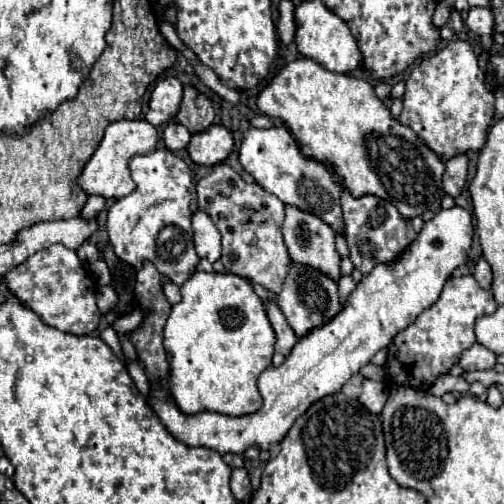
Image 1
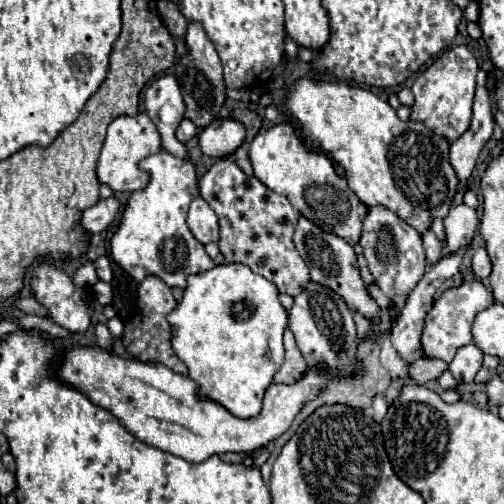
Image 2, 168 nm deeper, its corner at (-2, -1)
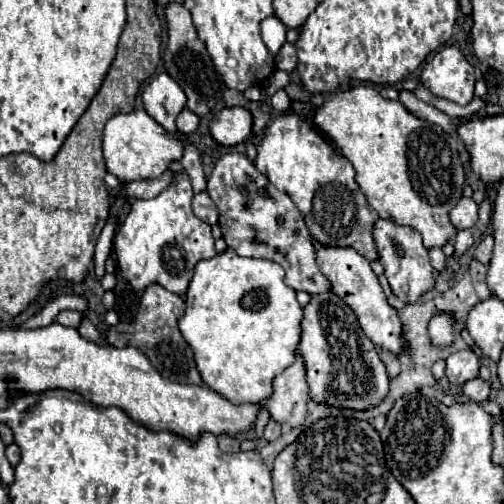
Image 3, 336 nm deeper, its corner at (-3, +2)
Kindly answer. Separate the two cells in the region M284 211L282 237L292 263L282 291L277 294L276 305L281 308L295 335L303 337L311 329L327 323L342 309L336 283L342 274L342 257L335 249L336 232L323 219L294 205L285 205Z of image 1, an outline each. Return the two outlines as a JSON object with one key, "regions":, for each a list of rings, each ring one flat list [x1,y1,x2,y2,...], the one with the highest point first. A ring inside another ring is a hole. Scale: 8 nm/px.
{"regions":[[[285,205,285,217,282,223,282,237,288,249,288,255,292,262,310,265,319,271,326,273,335,282,341,276,340,263,342,257,335,249,336,232,327,225,323,219,313,213,302,211,294,205]],[[295,262,290,264,282,291,277,294,276,305,281,308,283,316,286,317,297,337,303,337,311,329,324,325,342,309,337,283,315,267]]]}

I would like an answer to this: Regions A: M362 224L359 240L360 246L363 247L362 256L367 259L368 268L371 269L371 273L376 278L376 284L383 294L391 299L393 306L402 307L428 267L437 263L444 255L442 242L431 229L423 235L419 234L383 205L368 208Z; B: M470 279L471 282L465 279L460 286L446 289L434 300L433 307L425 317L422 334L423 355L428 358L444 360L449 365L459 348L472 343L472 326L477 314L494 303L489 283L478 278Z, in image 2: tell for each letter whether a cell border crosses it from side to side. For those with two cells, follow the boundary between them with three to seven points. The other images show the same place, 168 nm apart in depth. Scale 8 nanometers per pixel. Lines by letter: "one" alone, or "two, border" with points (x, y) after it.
A: two, border (422, 235), (421, 242), (426, 261), (429, 265)
B: one

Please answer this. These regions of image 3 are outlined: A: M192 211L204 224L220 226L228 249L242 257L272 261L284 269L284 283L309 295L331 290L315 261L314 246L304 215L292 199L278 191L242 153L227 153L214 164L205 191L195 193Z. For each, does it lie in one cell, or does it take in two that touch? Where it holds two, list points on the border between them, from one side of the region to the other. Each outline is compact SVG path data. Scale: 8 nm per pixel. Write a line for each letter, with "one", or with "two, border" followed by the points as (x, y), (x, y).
A: two, border (205, 189), (216, 209), (218, 215), (217, 223)

